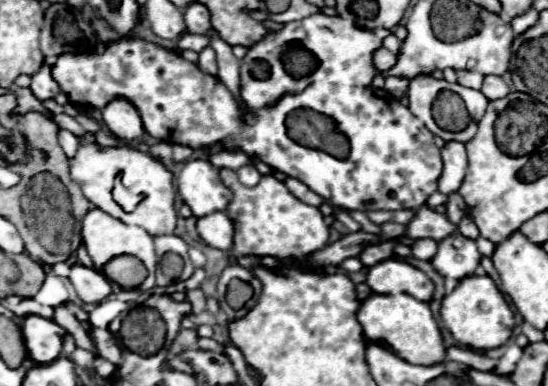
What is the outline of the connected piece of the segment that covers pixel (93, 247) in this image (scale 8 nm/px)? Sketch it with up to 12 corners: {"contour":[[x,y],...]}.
{"contour":[[99,208],[83,218],[83,244],[93,256],[133,254],[149,270],[137,288],[155,286],[153,238]]}

